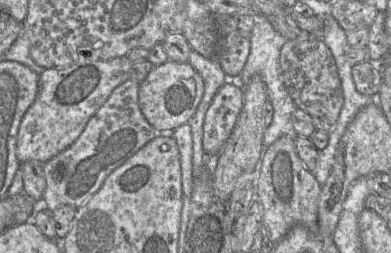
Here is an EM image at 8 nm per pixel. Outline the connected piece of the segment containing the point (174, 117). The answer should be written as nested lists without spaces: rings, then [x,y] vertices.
[[[173,62],[154,66],[140,84],[139,107],[155,131],[175,130],[187,124],[195,114],[204,95],[204,81],[188,62]]]

